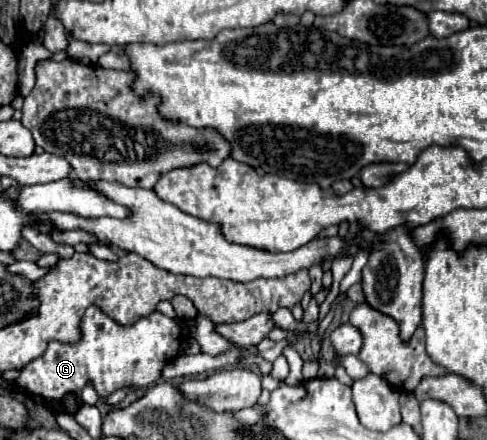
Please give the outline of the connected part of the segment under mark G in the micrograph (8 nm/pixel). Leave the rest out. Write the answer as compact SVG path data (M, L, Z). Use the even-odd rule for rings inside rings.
M89 307L83 315L83 321L81 321L81 329L83 329L83 339L69 345L69 343L61 343L61 341L51 341L47 351L31 361L27 367L21 369L21 375L17 379L17 383L35 393L35 395L43 395L45 399L61 399L65 393L75 393L75 391L81 391L87 383L91 383L95 387L95 391L99 393L99 397L107 397L111 395L115 389L123 387L123 385L129 385L129 387L147 387L151 383L155 383L161 375L161 369L173 361L177 357L177 349L181 345L181 327L177 325L177 321L169 319L167 315L155 311L143 319L139 319L135 325L131 327L121 327L117 325L111 317L107 317L105 313L101 313L101 309L97 307Z

